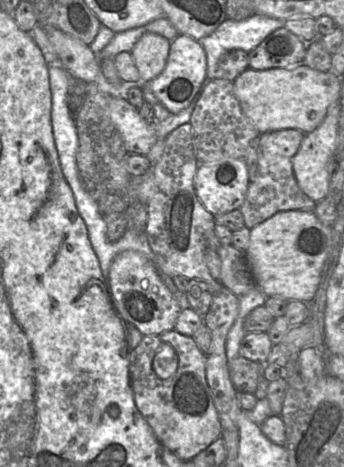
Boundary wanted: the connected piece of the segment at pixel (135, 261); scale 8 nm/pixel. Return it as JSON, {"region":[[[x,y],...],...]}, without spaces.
{"region":[[[125,250],[111,263],[107,282],[119,312],[142,335],[161,335],[175,329],[181,308],[163,283],[154,262],[138,251]]]}

